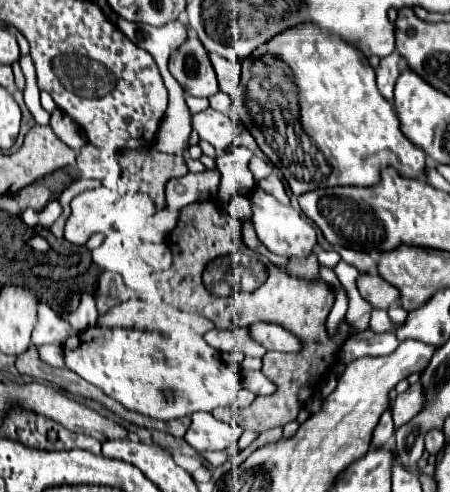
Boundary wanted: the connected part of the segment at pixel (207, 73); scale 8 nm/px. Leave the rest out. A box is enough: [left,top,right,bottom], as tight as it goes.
[169,37,219,97]

